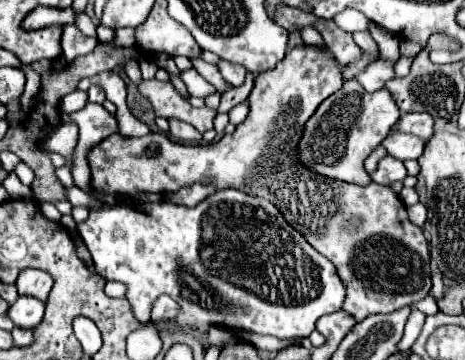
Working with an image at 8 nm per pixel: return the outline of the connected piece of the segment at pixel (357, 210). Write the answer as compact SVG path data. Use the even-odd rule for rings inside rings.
M298 45L286 53L286 57L274 67L256 77L254 89L248 97L250 113L244 123L240 123L234 135L224 135L218 143L212 145L178 145L170 141L164 133L148 133L144 137L122 137L110 135L108 141L94 145L88 151L88 163L92 169L92 187L104 193L116 195L136 195L136 193L166 193L196 181L212 183L218 189L240 189L244 193L252 193L256 197L272 201L286 221L304 235L304 239L324 257L328 257L338 277L346 287L346 303L344 309L356 317L356 321L366 319L374 313L392 313L404 305L412 305L418 299L430 293L430 251L428 241L420 227L412 225L406 215L406 207L390 187L372 183L368 187L358 187L352 183L320 177L310 169L304 169L296 157L296 145L300 141L300 133L304 123L312 117L314 109L336 93L342 87L342 69L336 65L332 53L322 47L312 45ZM360 217L362 225L358 233L342 233L342 219Z

